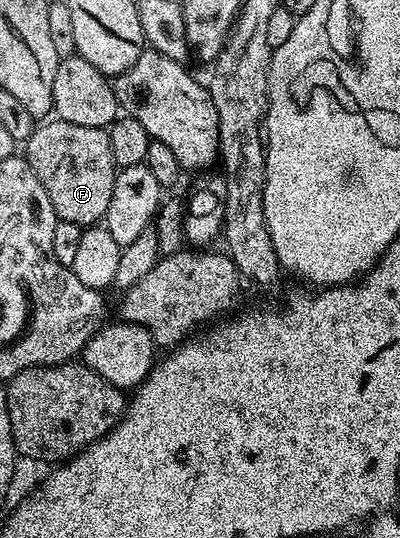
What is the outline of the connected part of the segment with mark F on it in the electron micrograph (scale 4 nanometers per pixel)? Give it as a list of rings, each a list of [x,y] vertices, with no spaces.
[[[52,117],[32,130],[26,150],[27,161],[38,181],[42,181],[42,189],[46,189],[46,197],[50,197],[59,222],[88,229],[91,223],[99,224],[103,220],[106,209],[110,209],[110,197],[114,197],[118,170],[111,137],[105,128],[70,125],[70,121]]]

